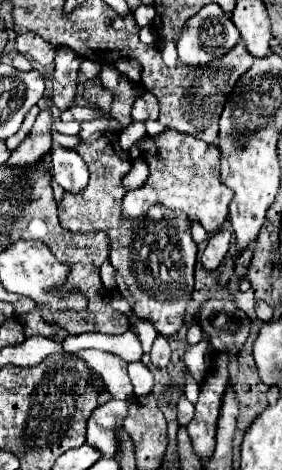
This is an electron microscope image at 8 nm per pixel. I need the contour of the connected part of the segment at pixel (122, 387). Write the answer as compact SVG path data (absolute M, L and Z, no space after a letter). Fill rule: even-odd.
M78 350L76 356L82 360L86 360L108 384L108 392L112 394L112 398L118 400L130 400L134 396L132 392L132 384L126 372L126 364L120 356L110 354L110 352L102 352L102 350Z

